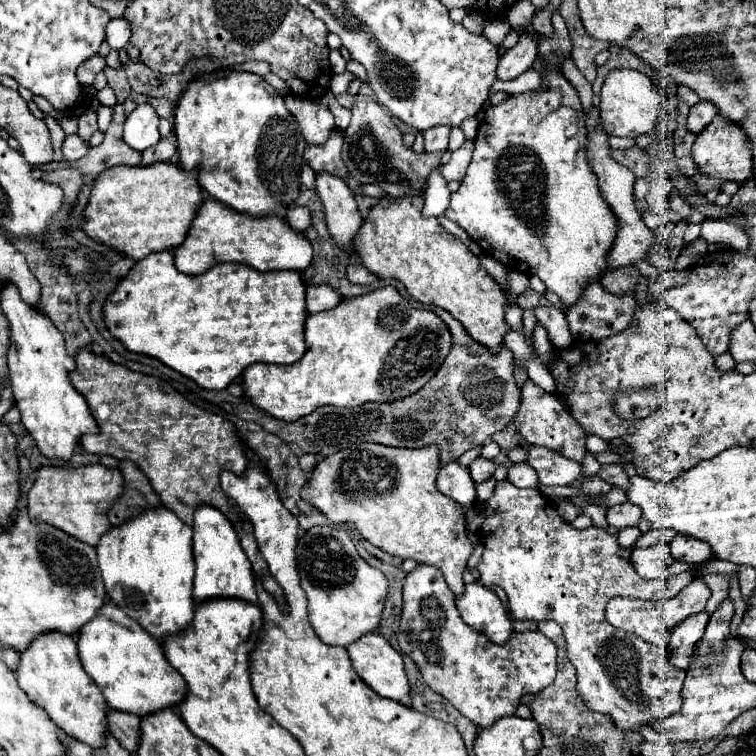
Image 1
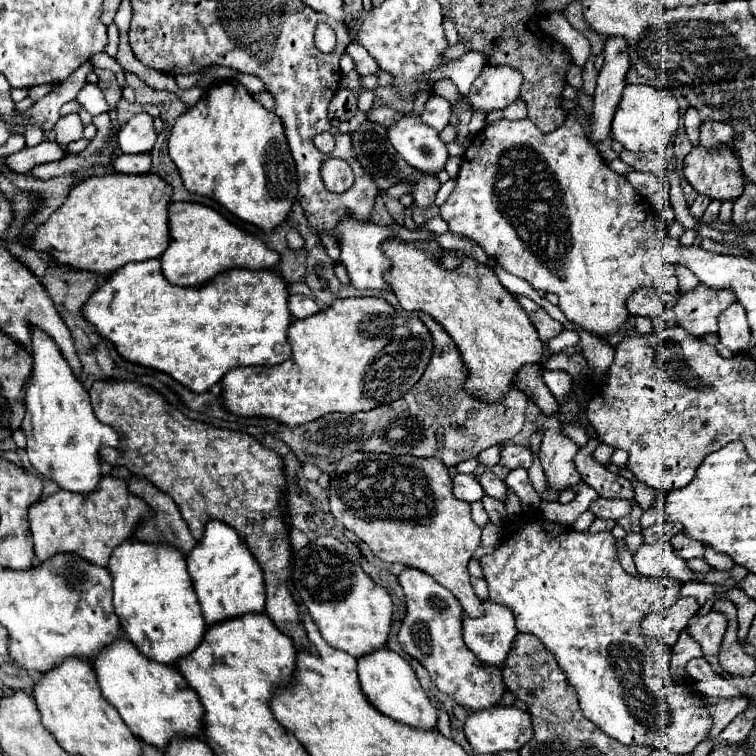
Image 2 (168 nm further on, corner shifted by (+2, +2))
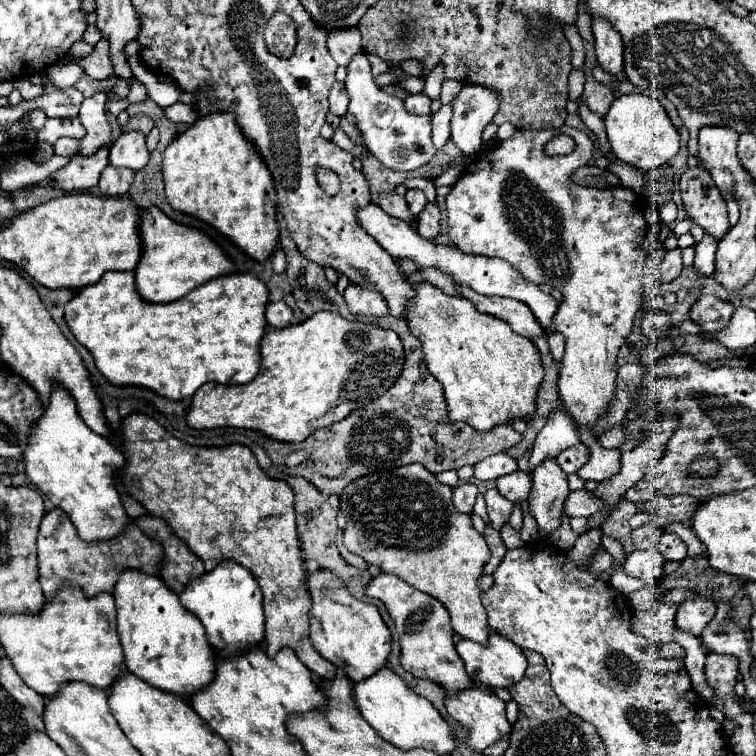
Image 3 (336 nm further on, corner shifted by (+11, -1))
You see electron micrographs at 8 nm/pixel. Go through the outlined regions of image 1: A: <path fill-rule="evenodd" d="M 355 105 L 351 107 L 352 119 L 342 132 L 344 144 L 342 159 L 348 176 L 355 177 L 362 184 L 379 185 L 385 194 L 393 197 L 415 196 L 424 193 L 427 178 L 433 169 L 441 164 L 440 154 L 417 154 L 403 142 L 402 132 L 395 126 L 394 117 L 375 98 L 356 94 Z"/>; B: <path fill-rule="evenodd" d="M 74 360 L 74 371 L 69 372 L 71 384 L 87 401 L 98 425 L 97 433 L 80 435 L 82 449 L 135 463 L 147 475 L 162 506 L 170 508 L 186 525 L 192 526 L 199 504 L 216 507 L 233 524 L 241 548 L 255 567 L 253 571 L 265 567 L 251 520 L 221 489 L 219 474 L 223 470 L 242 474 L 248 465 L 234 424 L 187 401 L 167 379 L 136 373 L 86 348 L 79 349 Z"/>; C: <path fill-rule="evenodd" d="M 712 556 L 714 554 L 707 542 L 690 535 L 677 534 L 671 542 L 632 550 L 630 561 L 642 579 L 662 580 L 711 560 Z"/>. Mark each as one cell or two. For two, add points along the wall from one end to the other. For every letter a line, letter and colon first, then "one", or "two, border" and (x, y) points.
A: one
B: one
C: two, border (670, 542), (671, 554), (691, 566)

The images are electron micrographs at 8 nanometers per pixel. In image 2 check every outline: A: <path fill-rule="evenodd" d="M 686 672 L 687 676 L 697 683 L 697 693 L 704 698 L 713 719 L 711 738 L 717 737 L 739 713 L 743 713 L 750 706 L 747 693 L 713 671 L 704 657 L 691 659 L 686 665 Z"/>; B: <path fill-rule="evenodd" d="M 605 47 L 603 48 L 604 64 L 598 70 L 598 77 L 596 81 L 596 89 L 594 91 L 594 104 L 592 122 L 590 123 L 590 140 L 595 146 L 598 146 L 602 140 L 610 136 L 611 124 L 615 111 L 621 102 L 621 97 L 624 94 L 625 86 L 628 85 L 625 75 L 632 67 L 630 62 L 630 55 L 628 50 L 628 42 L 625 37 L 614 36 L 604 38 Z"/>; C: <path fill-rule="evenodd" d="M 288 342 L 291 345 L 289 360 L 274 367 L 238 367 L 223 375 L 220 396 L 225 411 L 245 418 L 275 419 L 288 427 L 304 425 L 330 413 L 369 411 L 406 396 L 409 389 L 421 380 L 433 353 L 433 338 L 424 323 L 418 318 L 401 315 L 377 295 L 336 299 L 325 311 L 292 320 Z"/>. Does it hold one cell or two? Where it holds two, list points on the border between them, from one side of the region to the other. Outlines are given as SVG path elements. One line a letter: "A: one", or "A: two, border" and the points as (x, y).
A: two, border (703, 697), (705, 695), (712, 697), (748, 697)
B: one
C: one

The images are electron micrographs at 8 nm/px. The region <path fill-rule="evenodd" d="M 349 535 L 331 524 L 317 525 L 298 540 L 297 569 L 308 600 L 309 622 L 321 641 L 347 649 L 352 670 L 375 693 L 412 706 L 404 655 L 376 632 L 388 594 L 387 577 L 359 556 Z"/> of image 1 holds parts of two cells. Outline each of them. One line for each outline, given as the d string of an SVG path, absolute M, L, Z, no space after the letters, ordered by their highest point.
M334 525L312 526L296 546L301 587L308 600L308 619L321 641L347 648L356 639L376 632L388 594L384 573L357 553L347 530Z
M369 632L348 645L346 649L352 670L355 670L355 674L359 675L360 679L381 697L394 699L399 703L412 706L410 685L404 668L404 655L400 651L396 651L389 642L382 634Z

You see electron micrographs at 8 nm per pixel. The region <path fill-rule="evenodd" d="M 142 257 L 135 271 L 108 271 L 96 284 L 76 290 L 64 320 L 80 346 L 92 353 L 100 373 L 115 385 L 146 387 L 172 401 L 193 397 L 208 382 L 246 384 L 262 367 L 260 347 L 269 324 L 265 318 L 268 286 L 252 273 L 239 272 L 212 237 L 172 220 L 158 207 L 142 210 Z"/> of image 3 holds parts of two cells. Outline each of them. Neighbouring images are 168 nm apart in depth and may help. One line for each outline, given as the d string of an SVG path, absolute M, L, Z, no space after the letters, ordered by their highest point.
M158 207L142 210L139 227L143 253L135 270L135 284L147 302L178 300L217 276L237 271L234 262L212 237L200 228L172 220Z
M108 271L96 284L76 290L65 307L64 320L71 333L92 353L96 367L109 383L146 387L169 400L180 401L193 397L208 382L246 384L257 376L262 367L262 338L269 328L265 318L269 290L260 278L239 271L217 276L183 298L166 303L144 300L135 282L135 271Z

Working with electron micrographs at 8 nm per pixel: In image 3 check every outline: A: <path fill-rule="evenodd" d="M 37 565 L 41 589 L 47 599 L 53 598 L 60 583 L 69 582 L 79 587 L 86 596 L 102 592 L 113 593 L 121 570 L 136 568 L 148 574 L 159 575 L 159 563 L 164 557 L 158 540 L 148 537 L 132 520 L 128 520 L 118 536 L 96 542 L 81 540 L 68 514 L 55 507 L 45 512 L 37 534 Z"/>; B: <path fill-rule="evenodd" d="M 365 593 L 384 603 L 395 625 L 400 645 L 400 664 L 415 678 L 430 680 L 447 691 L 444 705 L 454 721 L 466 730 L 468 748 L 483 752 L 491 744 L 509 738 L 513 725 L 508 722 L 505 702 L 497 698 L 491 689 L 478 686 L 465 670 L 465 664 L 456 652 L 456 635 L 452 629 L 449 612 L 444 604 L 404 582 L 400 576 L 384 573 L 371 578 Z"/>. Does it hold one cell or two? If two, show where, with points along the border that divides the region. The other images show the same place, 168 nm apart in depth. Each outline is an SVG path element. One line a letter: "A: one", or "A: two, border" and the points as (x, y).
A: one
B: two, border (477, 686), (462, 690), (448, 694)

